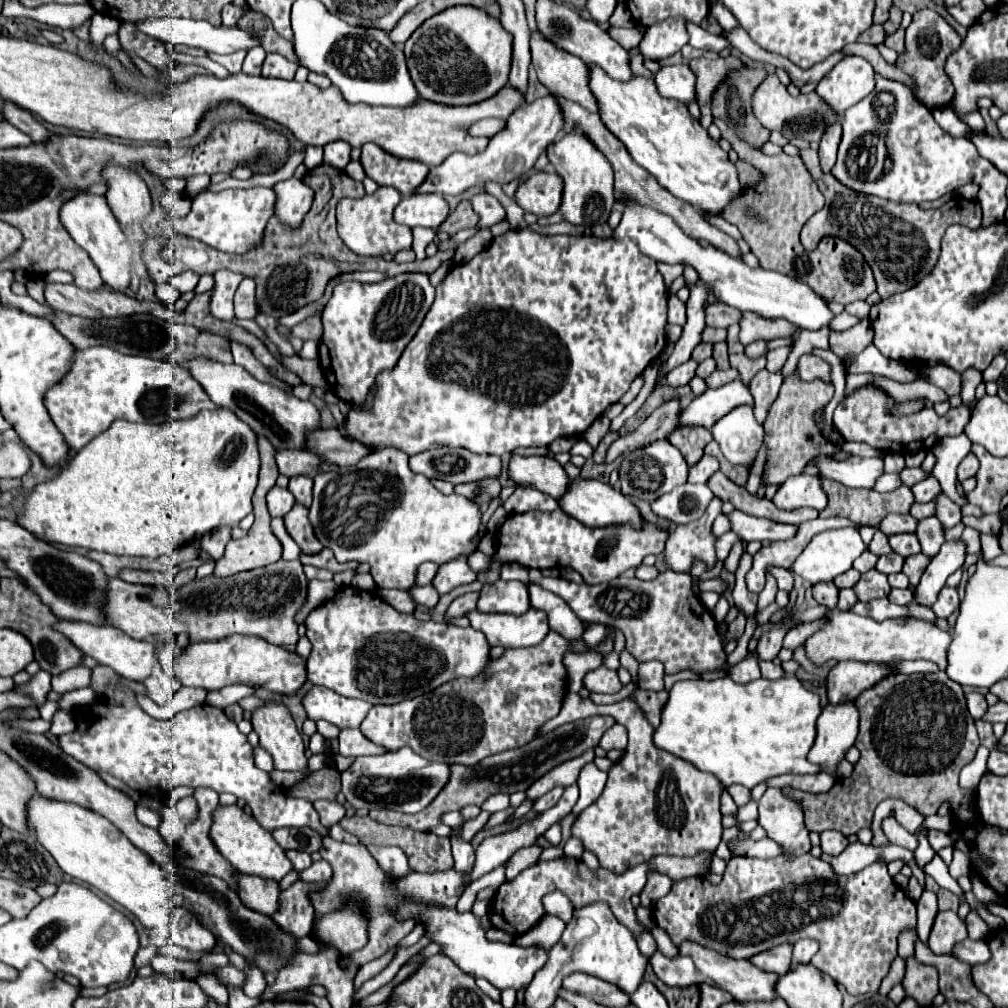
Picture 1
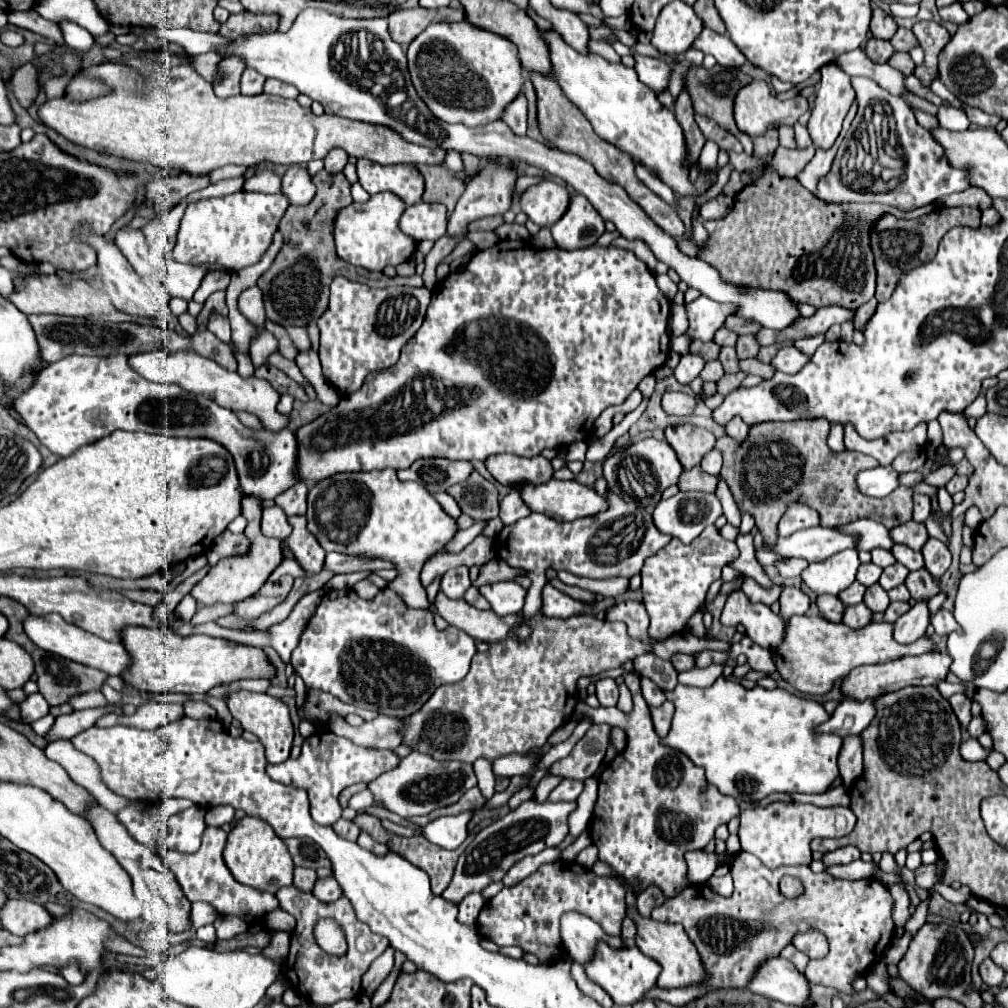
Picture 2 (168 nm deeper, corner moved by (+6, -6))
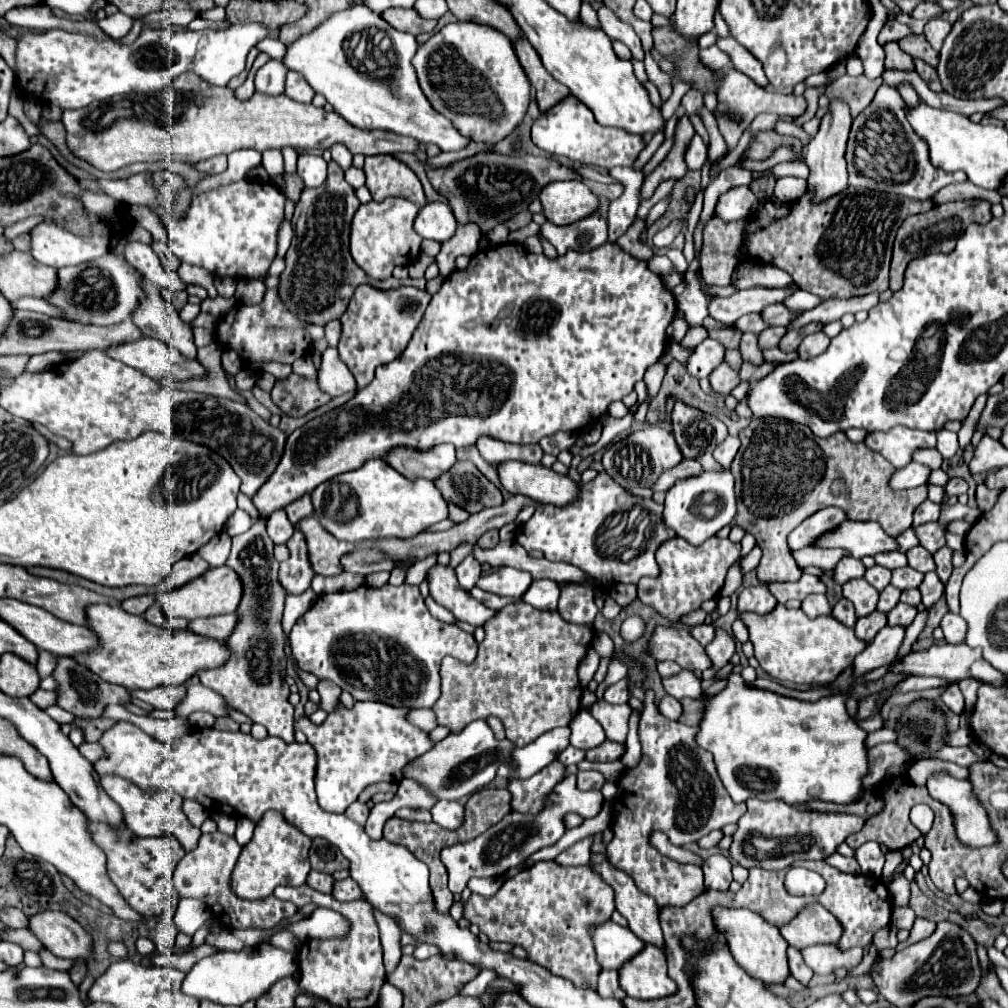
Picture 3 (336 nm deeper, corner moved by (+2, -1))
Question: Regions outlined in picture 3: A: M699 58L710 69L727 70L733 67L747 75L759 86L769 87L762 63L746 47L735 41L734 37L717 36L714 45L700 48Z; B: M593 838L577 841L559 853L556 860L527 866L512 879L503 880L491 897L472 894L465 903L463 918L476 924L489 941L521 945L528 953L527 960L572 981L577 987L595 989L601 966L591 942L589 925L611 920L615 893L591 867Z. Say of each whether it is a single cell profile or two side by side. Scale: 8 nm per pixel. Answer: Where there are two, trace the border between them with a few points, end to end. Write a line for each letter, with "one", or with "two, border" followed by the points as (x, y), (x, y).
A: two, border (715, 43), (729, 57), (731, 66)
B: two, border (555, 862), (562, 865), (590, 864)

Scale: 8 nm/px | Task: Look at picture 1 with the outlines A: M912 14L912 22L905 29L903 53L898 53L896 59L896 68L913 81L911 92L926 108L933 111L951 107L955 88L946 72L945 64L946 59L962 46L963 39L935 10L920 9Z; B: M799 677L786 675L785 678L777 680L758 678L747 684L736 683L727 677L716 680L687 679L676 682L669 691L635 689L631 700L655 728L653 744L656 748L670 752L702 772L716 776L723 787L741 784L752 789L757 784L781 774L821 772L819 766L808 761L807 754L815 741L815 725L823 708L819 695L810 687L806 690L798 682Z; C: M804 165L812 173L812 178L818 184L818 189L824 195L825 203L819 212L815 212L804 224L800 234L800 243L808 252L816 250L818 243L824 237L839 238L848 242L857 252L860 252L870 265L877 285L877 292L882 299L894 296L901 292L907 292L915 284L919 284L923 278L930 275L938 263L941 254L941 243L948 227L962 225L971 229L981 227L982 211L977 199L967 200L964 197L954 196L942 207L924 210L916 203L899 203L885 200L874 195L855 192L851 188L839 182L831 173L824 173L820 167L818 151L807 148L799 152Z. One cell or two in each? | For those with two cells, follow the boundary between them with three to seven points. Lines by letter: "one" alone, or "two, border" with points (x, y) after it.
A: one
B: two, border (669, 691), (660, 709), (659, 723), (655, 728)
C: one

